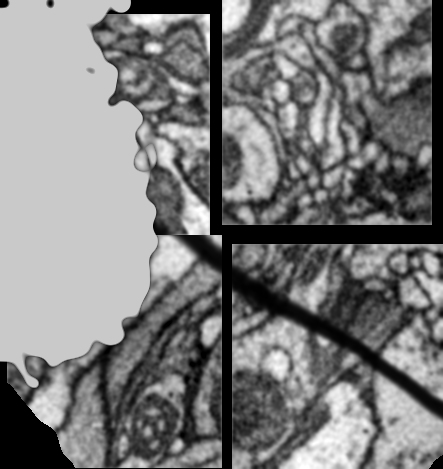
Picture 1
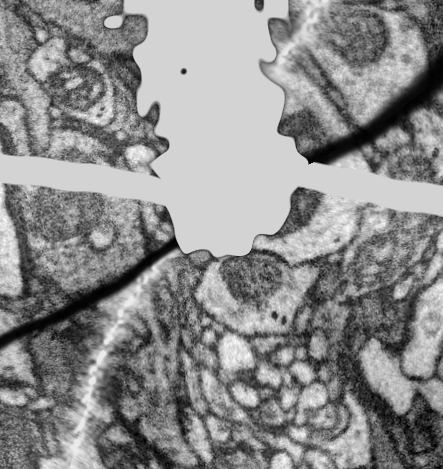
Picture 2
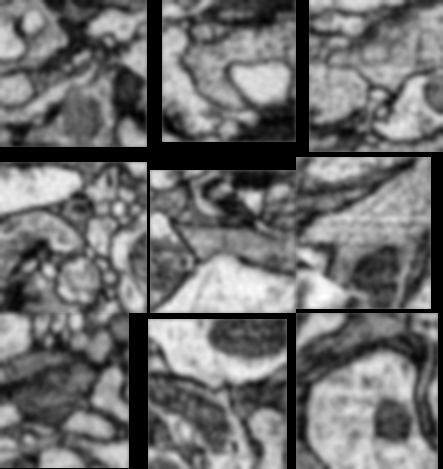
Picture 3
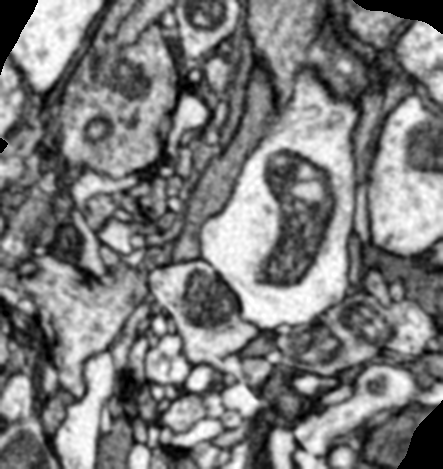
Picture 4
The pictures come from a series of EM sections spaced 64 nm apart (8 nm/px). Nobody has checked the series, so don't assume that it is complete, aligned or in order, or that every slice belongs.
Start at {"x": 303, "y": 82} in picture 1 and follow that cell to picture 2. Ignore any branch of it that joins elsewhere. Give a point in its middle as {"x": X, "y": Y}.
{"x": 270, "y": 414}

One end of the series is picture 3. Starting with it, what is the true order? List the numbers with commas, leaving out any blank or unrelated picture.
3, 4, 2, 1

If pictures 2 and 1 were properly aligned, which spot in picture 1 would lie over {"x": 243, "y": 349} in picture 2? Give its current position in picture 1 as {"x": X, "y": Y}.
{"x": 287, "y": 140}

